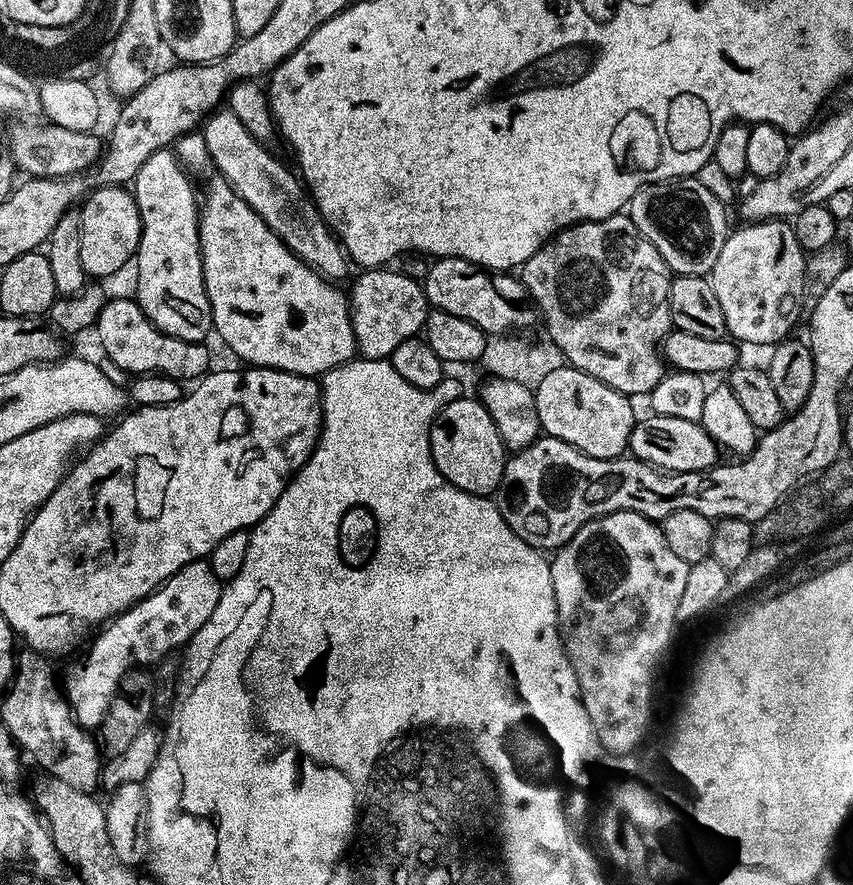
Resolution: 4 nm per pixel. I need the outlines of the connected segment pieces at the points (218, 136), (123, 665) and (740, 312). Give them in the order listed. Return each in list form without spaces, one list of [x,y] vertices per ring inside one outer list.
[[[217,110],[204,121],[202,131],[206,138],[206,150],[212,159],[212,168],[238,195],[246,201],[282,238],[282,242],[302,262],[310,265],[325,280],[340,282],[350,269],[350,260],[331,228],[324,223],[315,203],[306,191],[301,177],[292,172],[276,156],[267,152],[265,145],[256,140],[249,130],[229,110]]]
[[[207,559],[195,560],[182,566],[178,574],[174,574],[169,580],[159,584],[149,596],[139,600],[133,608],[118,613],[113,620],[103,625],[97,631],[100,633],[97,634],[96,641],[89,646],[88,653],[81,658],[80,664],[74,665],[69,670],[68,680],[66,676],[66,695],[79,723],[88,730],[99,729],[112,706],[112,700],[121,691],[122,685],[129,679],[133,670],[144,670],[147,664],[157,663],[156,665],[159,665],[164,662],[159,662],[159,660],[166,659],[171,652],[178,651],[180,647],[181,651],[185,646],[191,644],[198,630],[206,626],[210,614],[214,614],[214,606],[218,606],[221,591],[222,582],[214,574]]]
[[[787,219],[758,220],[741,225],[741,228],[733,227],[729,231],[726,242],[722,242],[718,262],[714,262],[712,267],[710,279],[714,295],[722,305],[722,318],[726,318],[728,327],[727,335],[733,341],[741,345],[775,346],[781,340],[789,339],[791,332],[788,331],[795,326],[796,319],[800,316],[800,303],[804,300],[804,288],[806,289],[806,253],[798,242],[795,227]]]

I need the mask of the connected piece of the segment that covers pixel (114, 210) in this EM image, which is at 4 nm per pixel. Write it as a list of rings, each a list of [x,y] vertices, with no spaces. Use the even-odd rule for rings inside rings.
[[[127,187],[93,188],[79,209],[82,226],[82,270],[85,277],[101,278],[121,269],[121,265],[131,256],[136,255],[136,247],[140,244],[140,211],[136,205],[136,197]]]

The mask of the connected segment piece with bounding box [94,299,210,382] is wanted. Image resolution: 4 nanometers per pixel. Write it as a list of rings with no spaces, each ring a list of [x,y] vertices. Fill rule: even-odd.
[[[135,299],[108,300],[98,314],[94,325],[95,332],[101,346],[104,347],[105,354],[124,372],[155,374],[168,376],[172,380],[181,382],[187,382],[187,380],[196,382],[210,368],[207,343],[186,342],[158,330],[146,318],[146,314],[142,314]]]

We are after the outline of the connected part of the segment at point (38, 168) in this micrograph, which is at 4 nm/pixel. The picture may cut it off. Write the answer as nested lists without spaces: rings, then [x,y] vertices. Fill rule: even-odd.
[[[16,122],[8,136],[13,163],[25,177],[73,176],[76,172],[85,172],[91,168],[102,155],[102,140],[92,132],[66,130],[47,122],[41,122],[37,128],[31,128],[28,124],[31,123]]]

